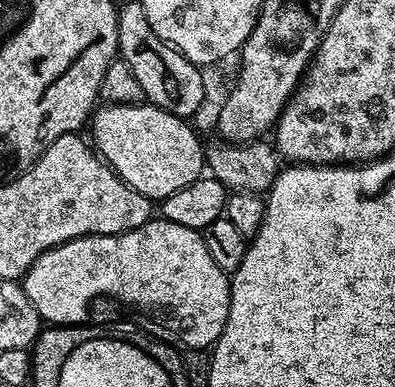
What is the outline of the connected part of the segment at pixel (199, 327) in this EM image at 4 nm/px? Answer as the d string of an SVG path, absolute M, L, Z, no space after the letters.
M152 217L145 225L120 235L86 235L57 245L33 261L21 280L21 286L33 309L37 309L40 320L47 325L86 324L92 303L104 297L111 301L120 299L127 307L171 311L179 326L178 342L187 349L214 348L223 335L225 321L229 321L231 280L228 272L223 271L217 261L213 261L200 232L185 229L185 225L177 225L162 217Z

